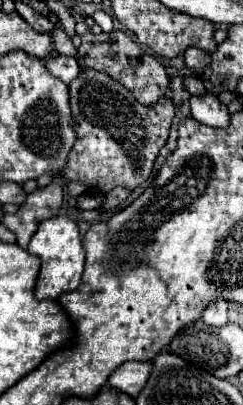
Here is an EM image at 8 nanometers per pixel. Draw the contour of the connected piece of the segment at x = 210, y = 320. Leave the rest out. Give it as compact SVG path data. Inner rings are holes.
M217 297L217 299L209 301L201 319L207 325L225 325L227 323L227 301L223 297Z

